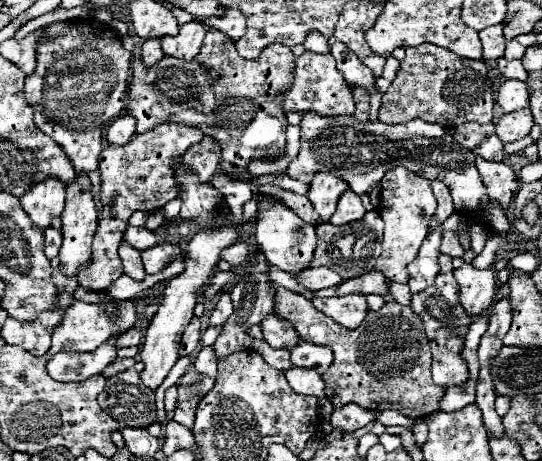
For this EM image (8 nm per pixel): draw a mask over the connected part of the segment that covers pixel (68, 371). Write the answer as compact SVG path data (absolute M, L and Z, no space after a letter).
M115 340L99 346L99 350L86 353L60 352L53 356L46 368L49 376L57 382L83 382L95 374L101 374L107 364L117 356Z

